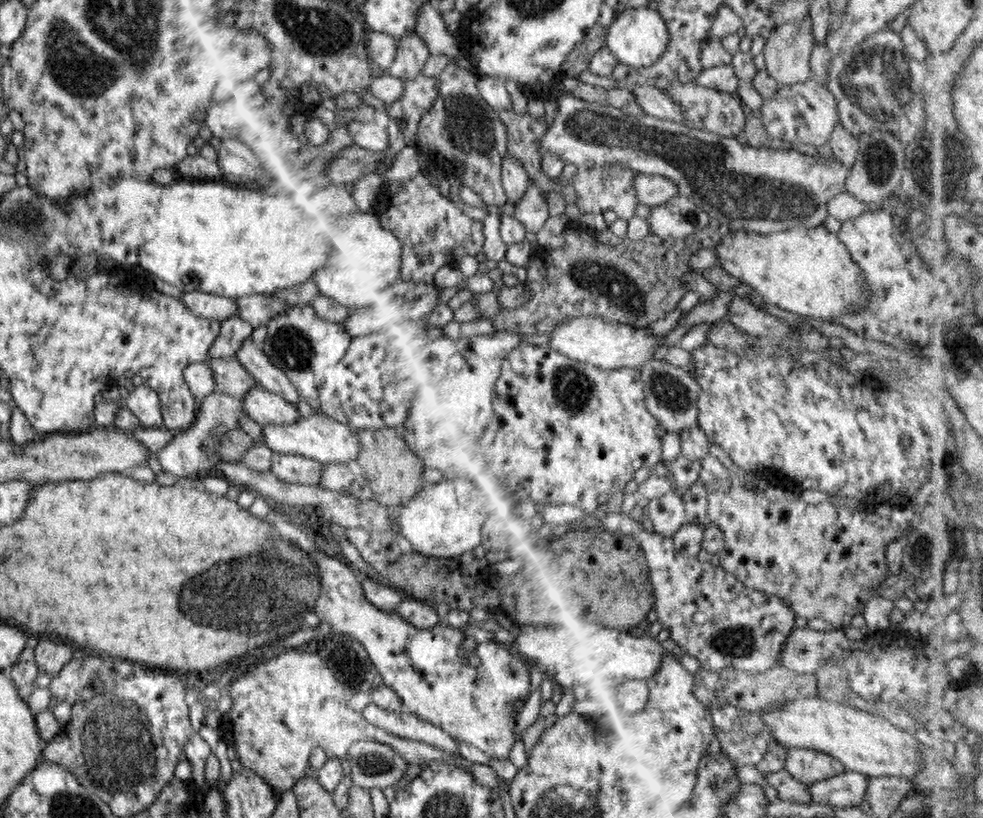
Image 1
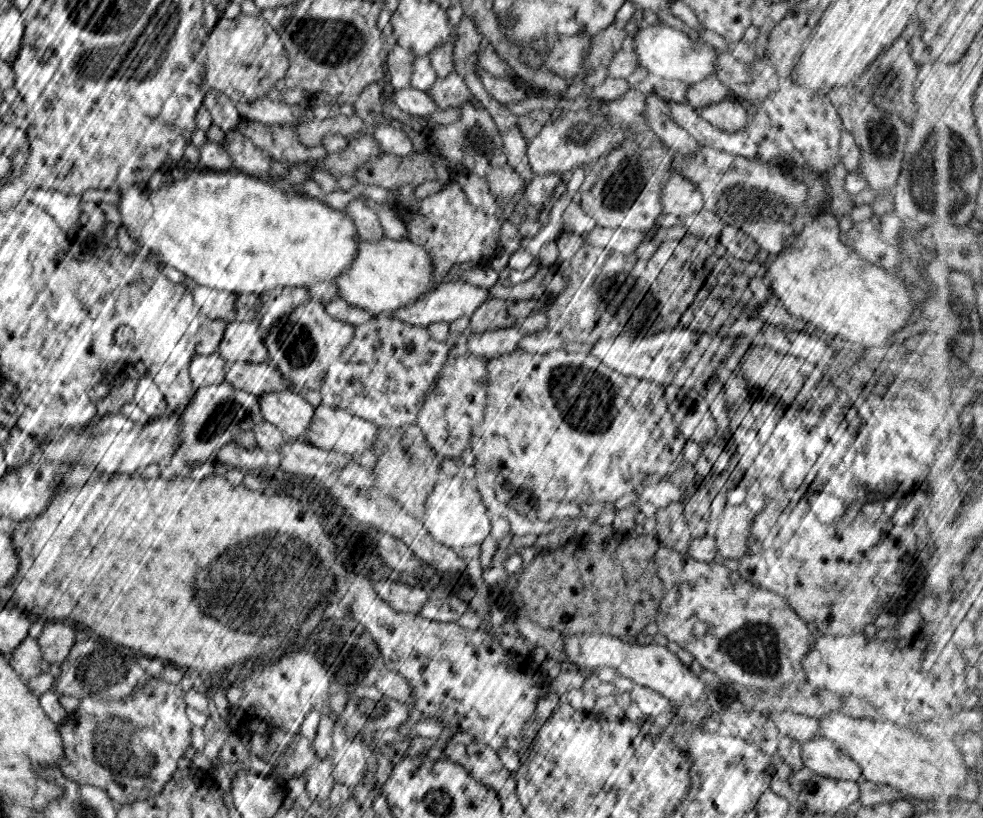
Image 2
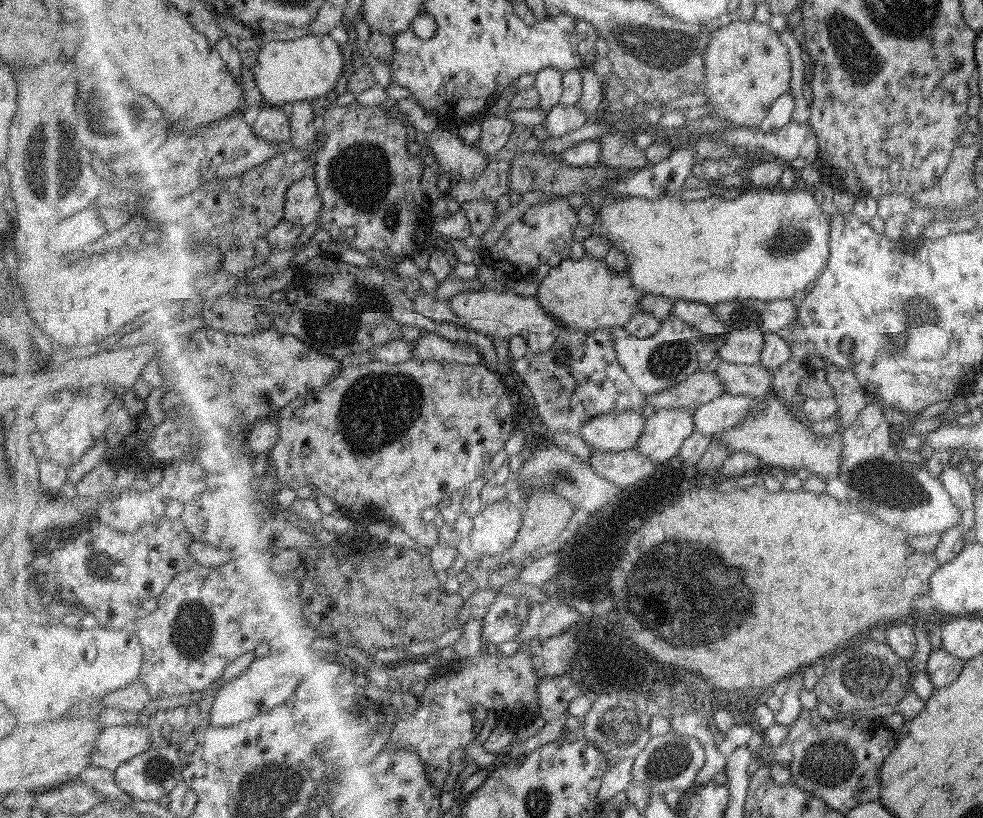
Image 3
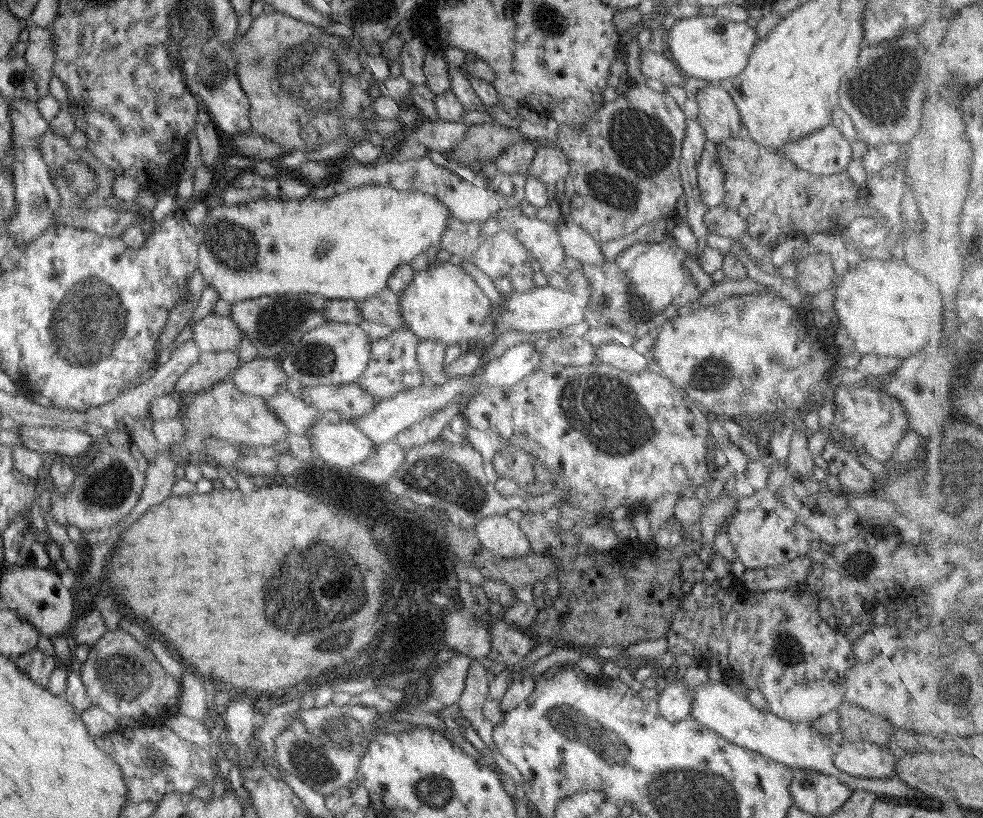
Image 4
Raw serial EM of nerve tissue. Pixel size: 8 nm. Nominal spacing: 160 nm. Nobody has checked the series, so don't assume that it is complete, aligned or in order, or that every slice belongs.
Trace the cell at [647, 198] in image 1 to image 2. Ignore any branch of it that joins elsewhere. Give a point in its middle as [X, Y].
[680, 196]

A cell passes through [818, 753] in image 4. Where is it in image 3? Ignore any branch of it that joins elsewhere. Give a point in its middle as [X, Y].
[269, 680]

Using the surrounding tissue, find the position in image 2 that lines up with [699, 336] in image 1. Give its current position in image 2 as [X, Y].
[704, 344]

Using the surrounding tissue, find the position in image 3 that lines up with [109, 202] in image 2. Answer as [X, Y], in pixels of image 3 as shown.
[892, 212]

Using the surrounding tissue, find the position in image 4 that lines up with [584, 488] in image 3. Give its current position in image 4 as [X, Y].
[395, 488]

